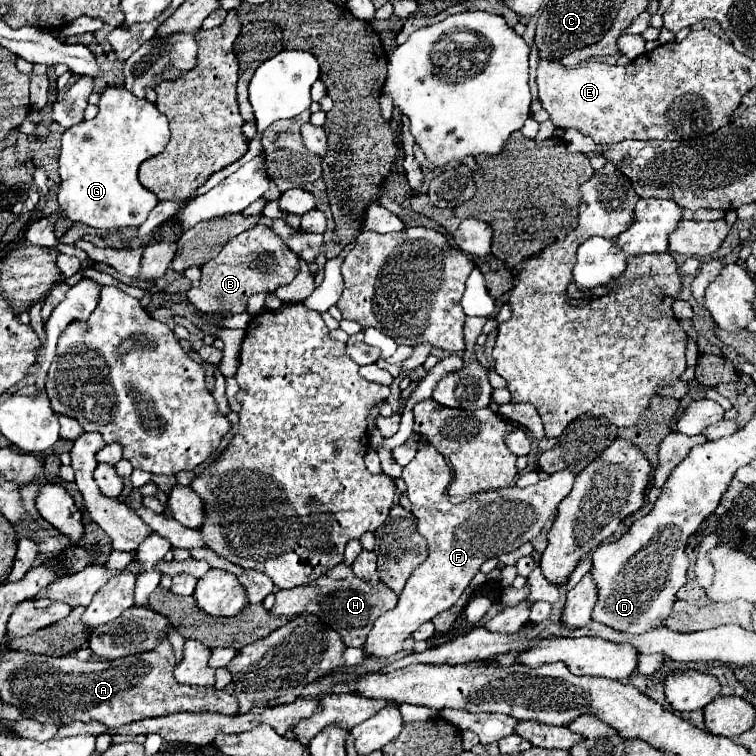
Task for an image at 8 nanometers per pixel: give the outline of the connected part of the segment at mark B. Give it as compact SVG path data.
M256 225L224 245L224 249L202 267L200 287L188 291L188 299L200 311L220 311L228 315L244 313L246 299L254 293L272 293L298 275L298 255L266 225Z

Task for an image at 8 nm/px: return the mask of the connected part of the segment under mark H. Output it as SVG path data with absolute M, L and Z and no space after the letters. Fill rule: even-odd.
M340 563L334 569L330 569L328 575L318 577L312 585L280 589L276 593L276 603L270 609L270 613L274 617L284 615L288 619L296 619L300 615L320 615L320 609L322 609L324 623L328 623L336 633L340 633L346 647L362 647L374 621L382 613L394 609L396 603L398 603L398 595L392 593L386 585L382 583L368 585L366 581L360 581L354 577L352 567L344 567L344 563Z

